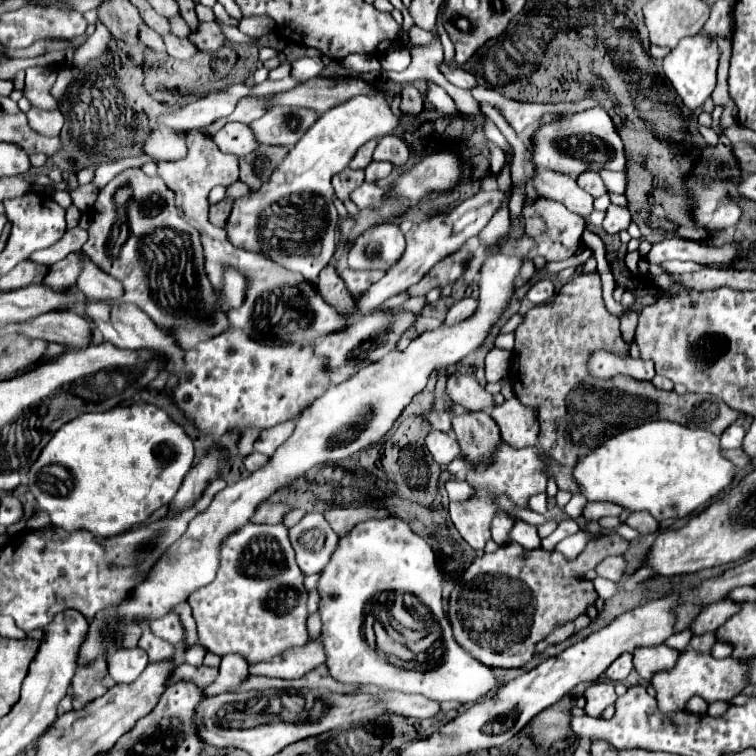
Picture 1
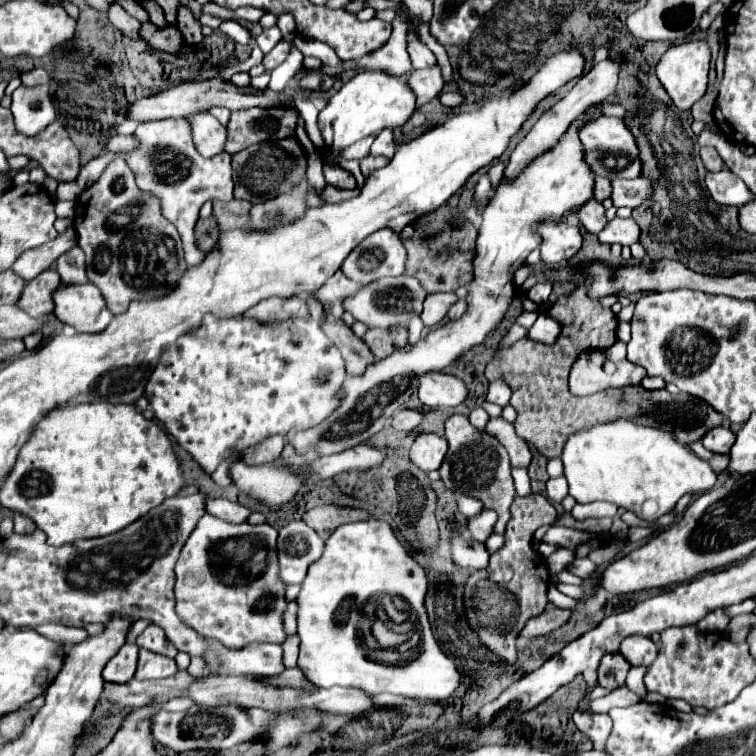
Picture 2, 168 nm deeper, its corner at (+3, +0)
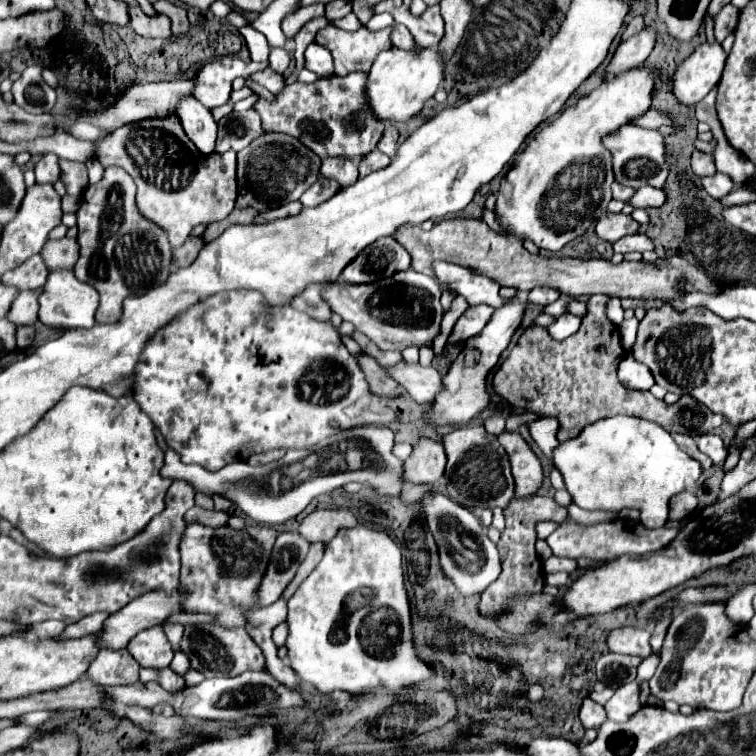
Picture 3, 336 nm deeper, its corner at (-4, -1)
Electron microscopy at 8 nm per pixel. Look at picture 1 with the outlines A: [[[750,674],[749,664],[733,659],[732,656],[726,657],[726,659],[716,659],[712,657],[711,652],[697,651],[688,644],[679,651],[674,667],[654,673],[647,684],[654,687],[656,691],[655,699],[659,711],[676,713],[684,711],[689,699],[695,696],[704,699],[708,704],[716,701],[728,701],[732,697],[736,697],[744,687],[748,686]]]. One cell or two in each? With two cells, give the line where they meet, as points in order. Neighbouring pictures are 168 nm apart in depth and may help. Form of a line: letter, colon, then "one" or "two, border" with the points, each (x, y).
A: one

